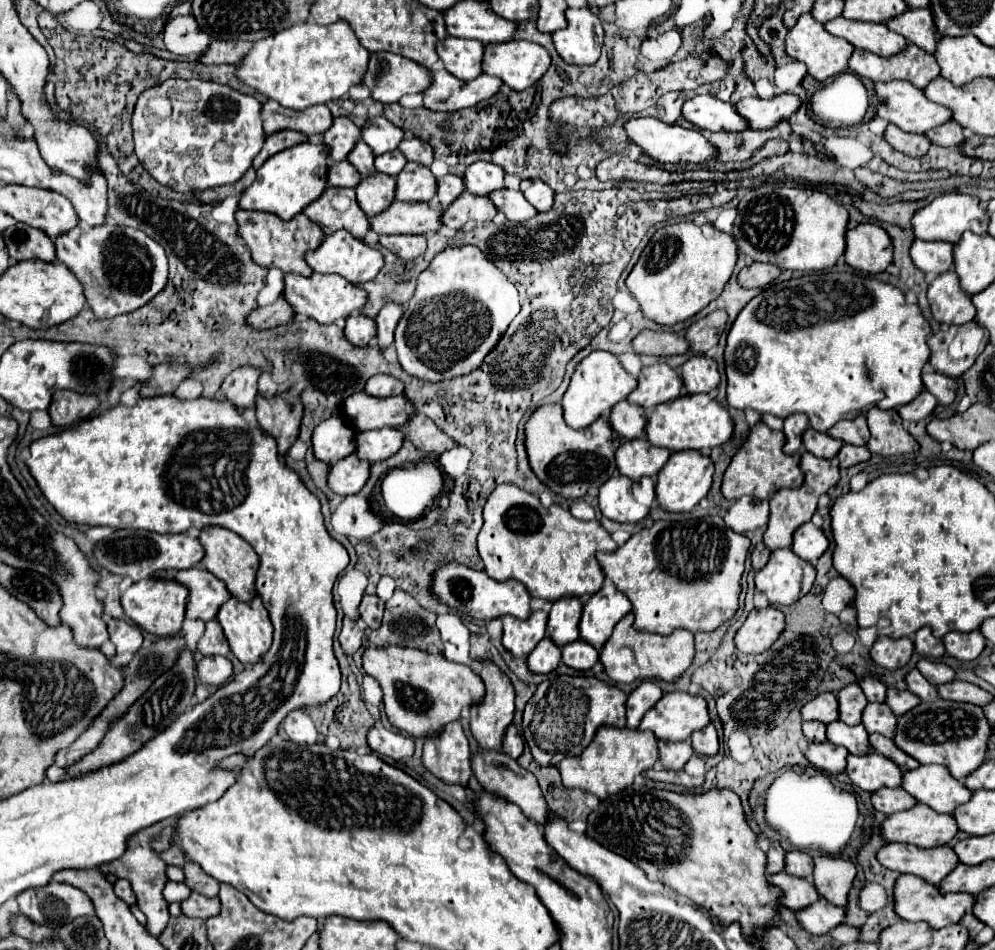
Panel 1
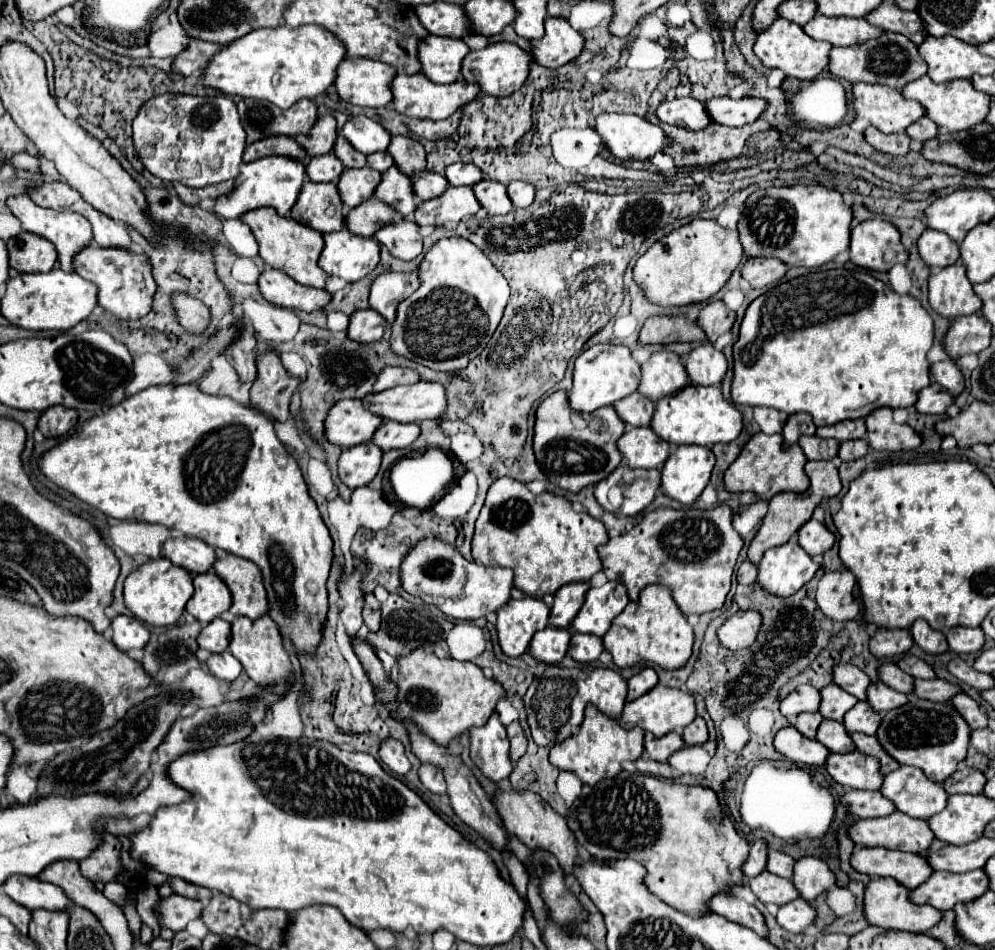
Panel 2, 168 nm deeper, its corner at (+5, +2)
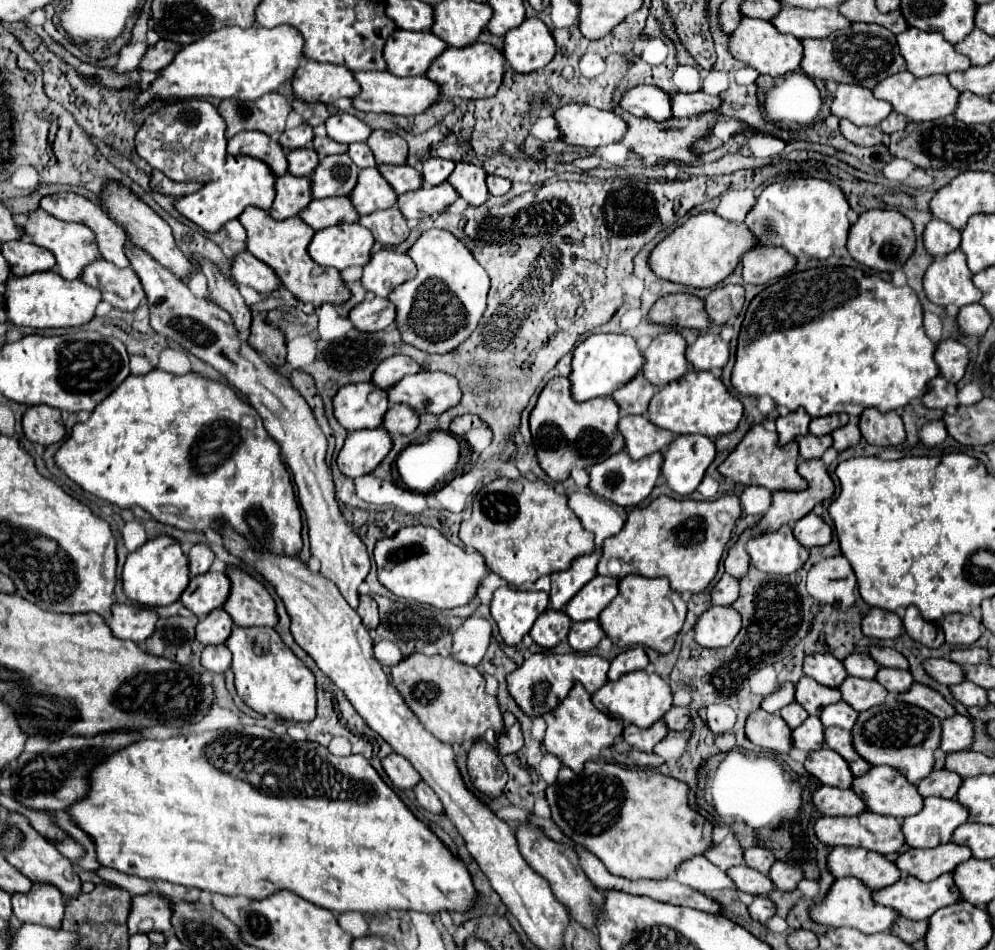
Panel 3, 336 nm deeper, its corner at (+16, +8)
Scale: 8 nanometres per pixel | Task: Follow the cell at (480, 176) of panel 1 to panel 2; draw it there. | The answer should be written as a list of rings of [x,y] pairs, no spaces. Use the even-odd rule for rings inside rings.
[[[463,162],[447,166],[445,174],[447,174],[447,180],[451,186],[473,186],[485,178],[483,170],[479,166],[463,164]]]

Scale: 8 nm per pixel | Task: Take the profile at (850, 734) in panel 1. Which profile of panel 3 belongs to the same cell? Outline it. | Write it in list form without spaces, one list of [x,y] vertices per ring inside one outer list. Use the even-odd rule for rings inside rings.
[[[808,716],[798,728],[792,730],[792,746],[804,752],[820,750],[824,746],[824,726],[818,716]]]

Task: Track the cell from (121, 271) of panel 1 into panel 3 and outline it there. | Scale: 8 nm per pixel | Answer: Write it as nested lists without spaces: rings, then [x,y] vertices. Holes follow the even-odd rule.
[[[96,260],[96,264],[84,268],[82,282],[100,290],[102,300],[126,312],[136,310],[144,300],[144,290],[136,272],[132,268],[116,268],[106,260]]]

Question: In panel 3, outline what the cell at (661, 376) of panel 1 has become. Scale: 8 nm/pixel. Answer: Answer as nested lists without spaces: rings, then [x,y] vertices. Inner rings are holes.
[[[676,330],[658,334],[644,350],[644,378],[654,386],[670,384],[682,378],[690,368],[686,360],[686,346],[684,336]]]

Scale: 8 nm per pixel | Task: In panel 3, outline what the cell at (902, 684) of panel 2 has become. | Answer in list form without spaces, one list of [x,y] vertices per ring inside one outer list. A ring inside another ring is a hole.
[[[850,654],[842,660],[848,676],[856,676],[856,678],[868,678],[872,680],[878,672],[878,664],[868,656],[868,654]]]

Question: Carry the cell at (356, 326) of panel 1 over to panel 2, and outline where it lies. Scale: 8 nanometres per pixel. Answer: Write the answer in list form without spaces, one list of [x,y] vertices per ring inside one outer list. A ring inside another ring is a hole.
[[[371,308],[357,310],[349,316],[347,336],[361,344],[377,342],[383,336],[383,326],[385,326],[385,322],[383,322],[383,318],[379,318],[379,314],[375,314],[375,310],[371,310]]]

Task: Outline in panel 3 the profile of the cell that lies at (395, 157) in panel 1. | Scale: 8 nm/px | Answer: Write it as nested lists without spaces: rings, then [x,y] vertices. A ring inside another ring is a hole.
[[[366,142],[350,144],[346,154],[352,158],[352,162],[354,162],[358,168],[372,168],[372,166],[376,166],[374,156],[372,156],[372,150],[368,148],[368,144],[366,144]]]

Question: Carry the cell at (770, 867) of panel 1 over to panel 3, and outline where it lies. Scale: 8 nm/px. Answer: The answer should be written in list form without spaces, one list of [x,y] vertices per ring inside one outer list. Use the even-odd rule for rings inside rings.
[[[730,832],[722,842],[716,842],[712,848],[708,848],[704,852],[704,856],[716,864],[720,870],[728,870],[732,866],[740,866],[744,860],[742,860],[742,848],[736,840],[736,836]]]

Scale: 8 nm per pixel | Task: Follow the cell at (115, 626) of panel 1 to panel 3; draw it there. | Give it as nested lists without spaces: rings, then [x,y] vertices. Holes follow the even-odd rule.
[[[114,604],[108,626],[116,638],[140,644],[152,636],[156,622],[158,614],[152,608],[138,604]]]

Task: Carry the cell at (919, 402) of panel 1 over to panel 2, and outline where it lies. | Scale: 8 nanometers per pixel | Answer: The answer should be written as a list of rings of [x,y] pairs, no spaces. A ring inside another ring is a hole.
[[[931,382],[919,392],[915,408],[919,414],[945,414],[949,404],[953,404],[953,396],[947,394],[937,382]]]

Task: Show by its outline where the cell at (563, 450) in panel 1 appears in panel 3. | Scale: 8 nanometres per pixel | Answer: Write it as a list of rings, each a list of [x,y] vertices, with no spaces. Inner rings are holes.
[[[554,376],[540,392],[540,398],[530,416],[530,430],[542,470],[552,480],[564,482],[572,468],[590,470],[594,464],[604,462],[608,456],[620,452],[624,448],[624,436],[618,430],[618,412],[620,408],[610,396],[576,402],[570,394],[570,380]]]

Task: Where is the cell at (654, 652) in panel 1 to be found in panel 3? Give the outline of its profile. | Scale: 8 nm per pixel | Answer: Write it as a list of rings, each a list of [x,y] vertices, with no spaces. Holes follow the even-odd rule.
[[[630,574],[618,580],[618,596],[600,612],[600,624],[606,636],[612,638],[614,646],[632,648],[648,646],[662,654],[670,652],[676,634],[682,630],[686,618],[686,602],[680,592],[672,592],[666,578],[644,578],[640,574]]]

